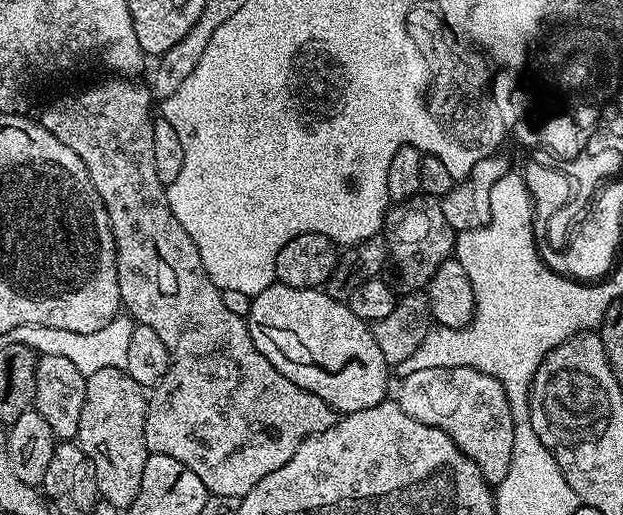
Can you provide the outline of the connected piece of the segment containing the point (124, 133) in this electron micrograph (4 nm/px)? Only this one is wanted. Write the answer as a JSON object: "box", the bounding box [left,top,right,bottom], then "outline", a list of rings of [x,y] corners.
{"box":[41,77,337,499],"outline":[[[107,77],[104,83],[95,83],[92,87],[77,92],[76,95],[67,95],[64,99],[49,104],[43,111],[41,122],[45,129],[49,129],[49,133],[53,133],[63,145],[69,145],[69,149],[73,149],[73,153],[77,153],[77,157],[81,157],[81,161],[85,161],[85,167],[89,169],[89,177],[105,205],[111,232],[115,238],[117,285],[122,310],[138,326],[153,329],[153,333],[157,333],[157,337],[161,337],[161,341],[165,341],[165,349],[169,349],[171,354],[171,364],[165,377],[161,377],[161,381],[149,391],[147,420],[145,421],[145,445],[148,452],[153,455],[177,457],[177,461],[181,461],[181,465],[189,465],[189,469],[193,469],[193,473],[197,473],[197,477],[201,477],[201,485],[205,485],[208,493],[242,499],[249,493],[249,489],[253,489],[253,485],[257,485],[257,481],[261,481],[261,477],[269,477],[269,473],[273,473],[273,469],[281,469],[281,465],[285,465],[285,461],[289,461],[289,457],[293,457],[293,453],[297,453],[301,441],[305,441],[317,433],[325,433],[325,429],[332,427],[336,421],[337,412],[328,403],[321,401],[321,397],[317,397],[317,393],[309,393],[305,389],[301,389],[301,385],[293,385],[293,381],[289,381],[289,377],[285,377],[285,373],[277,373],[277,369],[273,369],[273,365],[260,353],[257,345],[253,345],[253,337],[247,328],[246,318],[232,313],[226,308],[223,293],[209,277],[209,273],[201,261],[201,253],[197,249],[197,245],[193,245],[193,237],[189,237],[189,233],[185,233],[181,221],[177,221],[177,217],[173,217],[173,209],[167,200],[166,186],[157,177],[157,169],[153,162],[155,119],[153,114],[151,115],[150,107],[150,103],[153,103],[153,92],[146,82],[135,82],[139,81],[131,77]]]}

